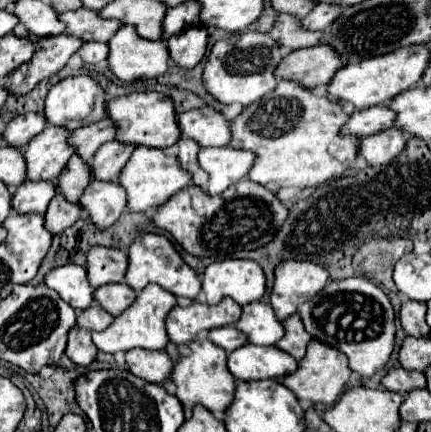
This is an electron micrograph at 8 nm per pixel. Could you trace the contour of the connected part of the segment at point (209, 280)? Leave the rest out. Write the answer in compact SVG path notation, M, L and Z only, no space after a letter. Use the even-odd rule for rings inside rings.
M224 259L208 265L202 273L202 293L206 303L218 303L222 297L232 297L244 305L258 301L264 295L266 279L258 263L250 259Z

